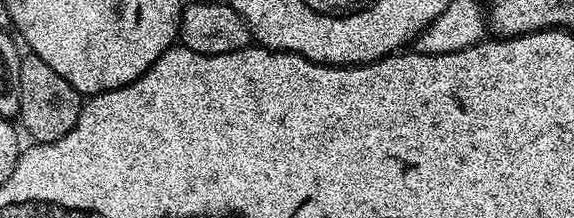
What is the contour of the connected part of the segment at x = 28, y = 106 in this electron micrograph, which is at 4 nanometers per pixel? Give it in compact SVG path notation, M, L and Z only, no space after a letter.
M27 55L20 60L17 121L21 129L23 124L22 132L24 134L27 132L32 142L44 145L69 135L69 131L73 131L77 123L84 104L81 94L72 85L65 83L65 79L61 79L61 75L57 75L57 71L53 71L53 67L45 63L45 59Z

